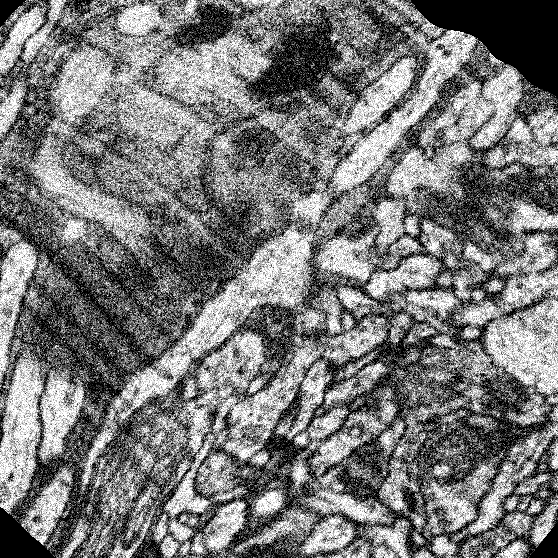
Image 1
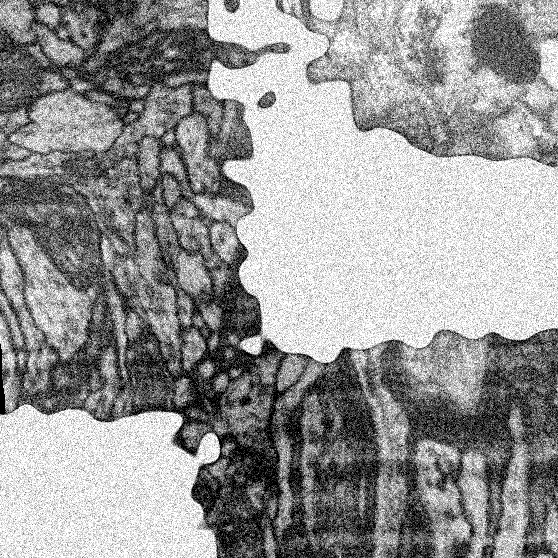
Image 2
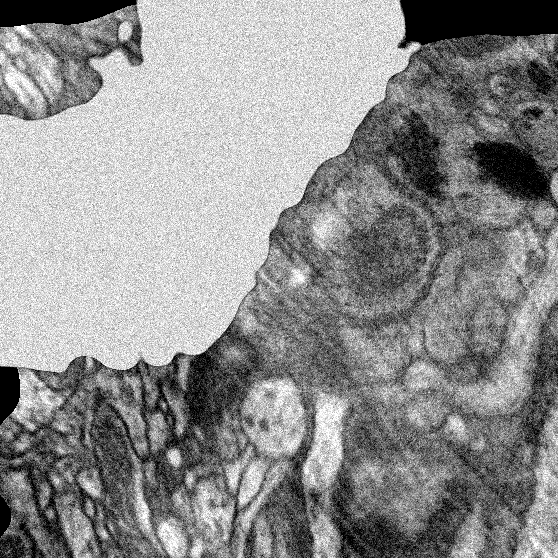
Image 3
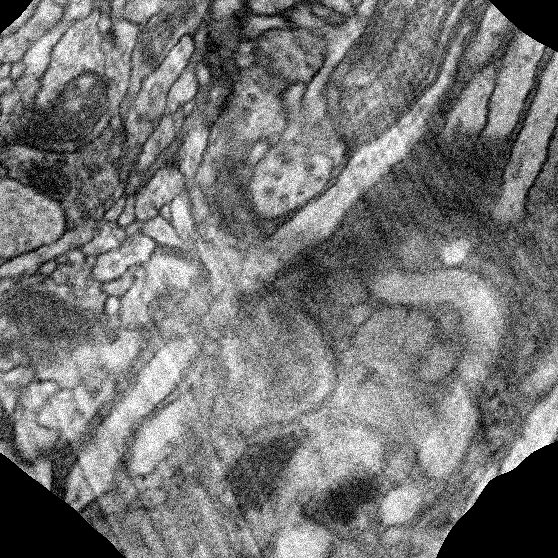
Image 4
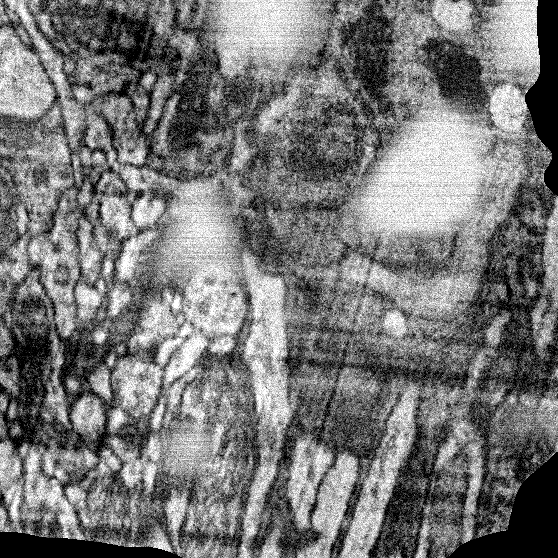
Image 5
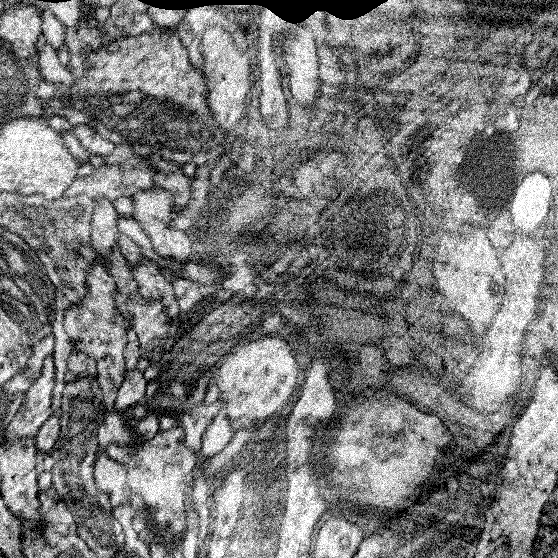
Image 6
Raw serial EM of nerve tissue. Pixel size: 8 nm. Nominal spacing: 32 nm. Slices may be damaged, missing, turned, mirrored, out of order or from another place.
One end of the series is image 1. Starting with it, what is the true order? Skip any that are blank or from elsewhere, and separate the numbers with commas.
1, 4, 5, 3, 2, 6

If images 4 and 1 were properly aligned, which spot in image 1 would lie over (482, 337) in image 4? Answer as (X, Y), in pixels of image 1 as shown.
(51, 154)

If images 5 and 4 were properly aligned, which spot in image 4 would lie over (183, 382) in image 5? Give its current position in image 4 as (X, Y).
(334, 90)

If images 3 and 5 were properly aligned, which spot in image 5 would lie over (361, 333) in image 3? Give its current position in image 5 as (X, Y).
(287, 218)

